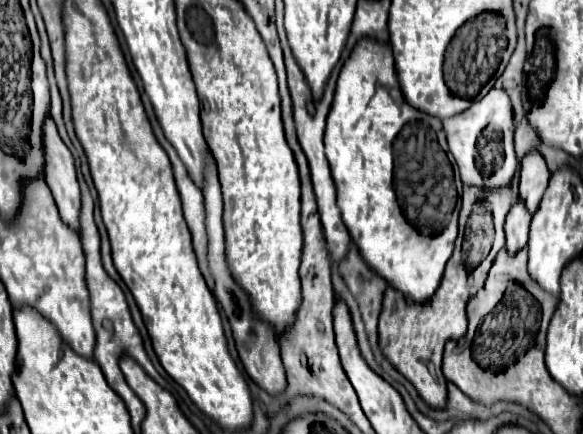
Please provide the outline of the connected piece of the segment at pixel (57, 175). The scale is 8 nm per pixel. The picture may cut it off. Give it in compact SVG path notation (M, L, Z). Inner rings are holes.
M53 119L45 121L45 181L53 193L61 219L81 235L81 189L75 173L75 161L61 141Z

